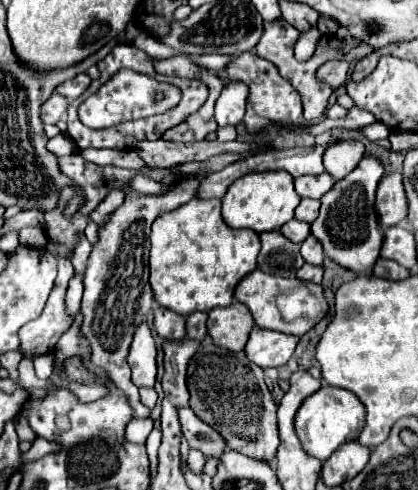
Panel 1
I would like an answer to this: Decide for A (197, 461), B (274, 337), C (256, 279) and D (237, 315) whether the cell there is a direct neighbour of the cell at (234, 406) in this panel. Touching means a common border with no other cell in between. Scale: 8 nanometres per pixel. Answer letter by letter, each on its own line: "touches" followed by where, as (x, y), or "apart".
A: apart
B: touches (252, 361)
C: apart
D: touches (223, 347)

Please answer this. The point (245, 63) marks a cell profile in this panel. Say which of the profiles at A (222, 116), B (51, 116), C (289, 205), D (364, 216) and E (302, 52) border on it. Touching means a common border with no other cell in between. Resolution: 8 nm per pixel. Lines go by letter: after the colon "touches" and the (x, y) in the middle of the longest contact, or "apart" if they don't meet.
A: touches (247, 94)
B: apart
C: apart
D: apart
E: apart

